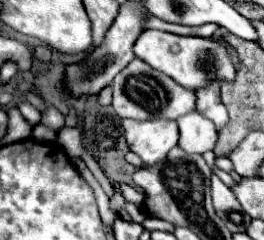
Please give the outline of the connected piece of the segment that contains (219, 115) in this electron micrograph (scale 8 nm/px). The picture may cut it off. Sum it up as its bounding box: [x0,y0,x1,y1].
[196,85,230,131]

